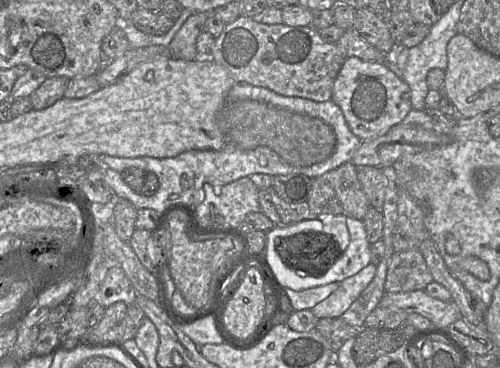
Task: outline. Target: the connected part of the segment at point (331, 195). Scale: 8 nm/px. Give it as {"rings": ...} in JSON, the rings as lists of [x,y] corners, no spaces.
{"rings":[[[351,162],[344,163],[338,168],[313,179],[312,190],[307,203],[315,215],[345,216],[362,221],[370,208],[369,200],[357,176],[357,167]]]}

